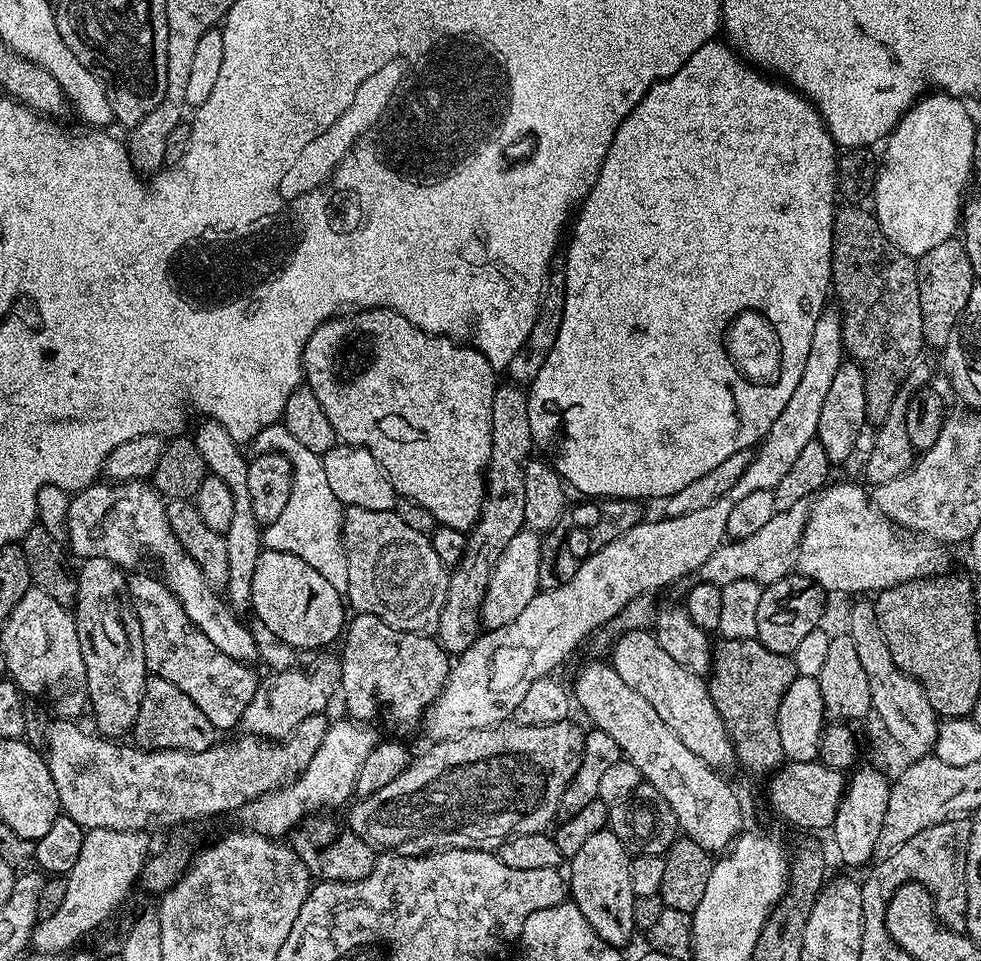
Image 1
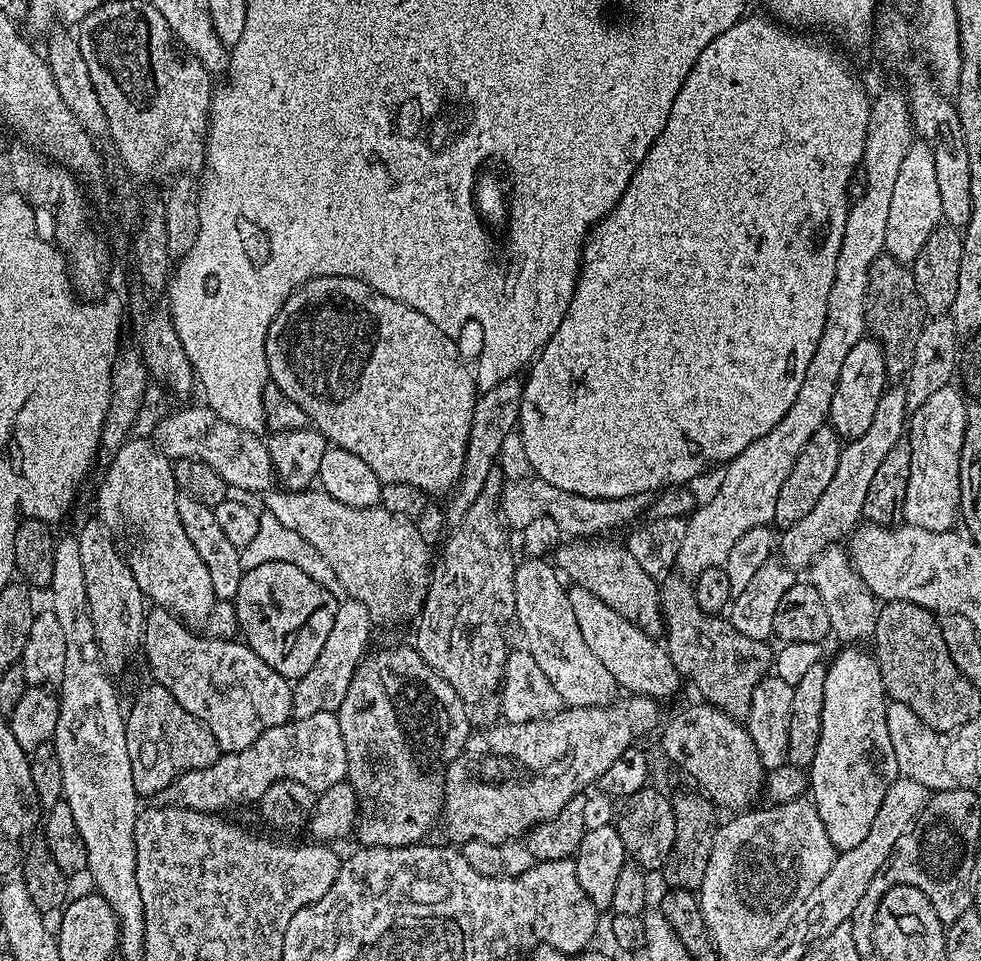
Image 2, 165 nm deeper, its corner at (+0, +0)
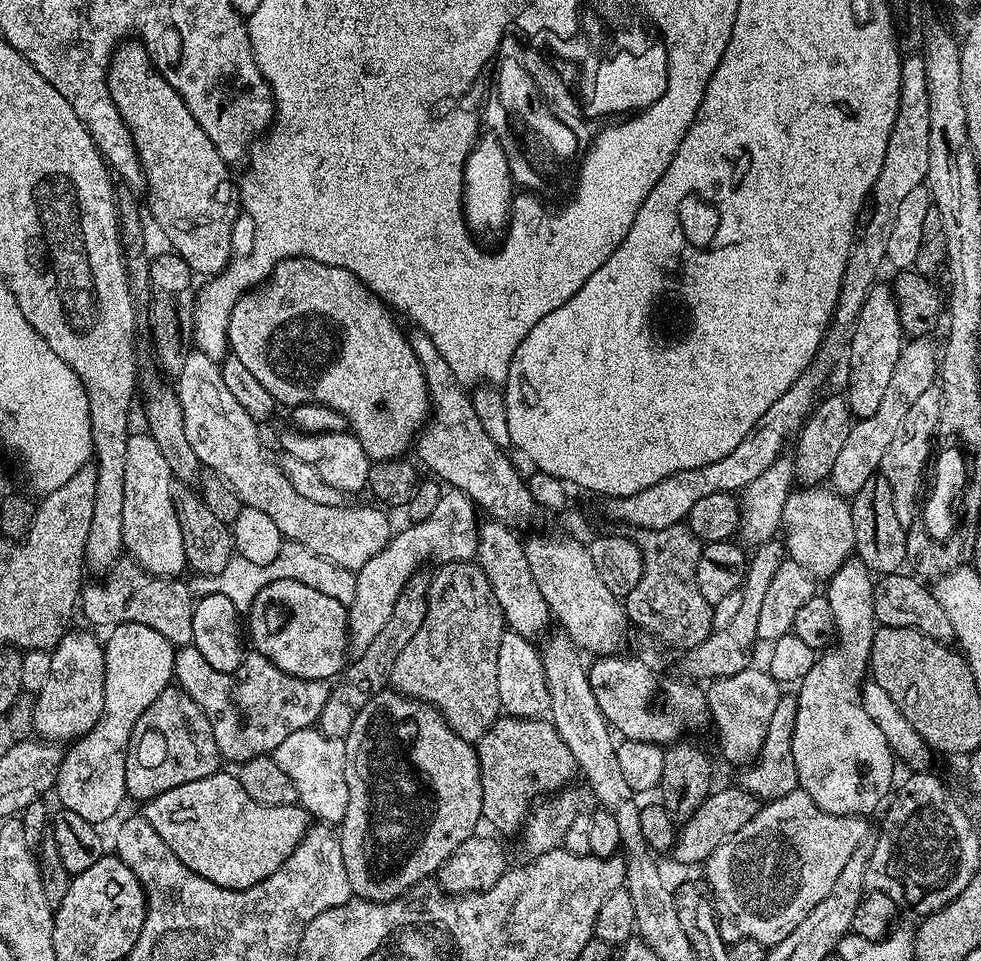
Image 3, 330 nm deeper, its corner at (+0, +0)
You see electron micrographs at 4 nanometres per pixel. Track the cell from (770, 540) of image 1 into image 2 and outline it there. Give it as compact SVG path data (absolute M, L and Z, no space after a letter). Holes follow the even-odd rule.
M904 386L885 387L882 398L878 398L878 407L874 409L874 422L862 438L847 441L841 447L838 458L838 470L834 470L834 478L822 498L799 522L794 526L783 529L778 540L778 556L783 563L793 570L807 569L808 565L822 554L822 550L839 545L845 538L851 537L861 523L866 502L866 489L874 479L882 458L886 458L891 448L900 440L905 439L906 425L910 419L910 411L906 404L906 388ZM844 536L844 537L843 537ZM840 539L842 539L840 541Z

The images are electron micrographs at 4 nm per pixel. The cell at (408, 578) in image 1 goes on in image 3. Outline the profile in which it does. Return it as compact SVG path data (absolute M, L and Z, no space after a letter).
M195 350L189 351L179 365L180 374L178 384L174 389L179 398L179 405L182 406L182 422L186 426L186 442L190 442L194 454L198 454L201 465L207 471L217 472L228 485L238 494L241 505L245 508L262 510L262 514L267 514L278 526L278 530L284 535L285 541L295 542L306 546L314 554L326 558L343 568L359 570L370 562L376 554L392 539L394 528L388 525L388 520L376 508L359 508L356 504L345 502L338 506L321 506L318 502L310 502L307 498L302 498L294 486L290 486L290 478L284 476L284 471L280 468L275 459L268 457L268 452L264 449L264 444L260 441L260 432L257 421L250 418L237 401L234 394L226 387L226 382L222 379L220 364Z

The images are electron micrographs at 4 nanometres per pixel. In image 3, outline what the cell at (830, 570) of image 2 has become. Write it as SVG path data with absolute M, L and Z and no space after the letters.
M797 487L786 498L782 525L782 543L787 559L798 562L798 566L802 566L802 570L806 570L817 581L827 581L853 555L852 506L845 497L833 492L831 487Z

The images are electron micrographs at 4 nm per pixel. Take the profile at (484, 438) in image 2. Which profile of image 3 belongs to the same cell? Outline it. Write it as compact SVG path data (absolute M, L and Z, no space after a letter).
M416 572L410 578L410 582L406 582L402 594L398 594L398 602L394 602L394 610L390 613L386 626L382 626L382 631L371 640L370 646L366 646L361 656L355 657L331 685L326 706L322 706L322 714L318 721L321 732L337 738L347 736L350 726L354 726L354 718L358 718L358 710L362 710L362 706L366 706L370 698L389 687L394 662L398 662L398 654L406 650L410 638L418 634L418 626L422 626L422 618L426 618L428 588L432 584L432 576L426 572Z

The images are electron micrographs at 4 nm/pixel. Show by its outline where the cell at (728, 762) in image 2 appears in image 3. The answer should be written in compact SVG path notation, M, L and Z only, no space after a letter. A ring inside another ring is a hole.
M613 654L593 659L587 669L588 682L598 702L598 710L609 725L625 740L654 742L669 746L681 739L680 728L696 732L709 723L708 698L699 683L687 679L660 680L648 664L625 654ZM688 683L688 684L687 684ZM617 728L617 729L616 729Z

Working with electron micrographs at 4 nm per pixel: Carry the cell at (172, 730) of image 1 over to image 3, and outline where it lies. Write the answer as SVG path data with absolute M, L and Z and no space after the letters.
M170 686L146 706L142 718L134 726L134 734L128 743L126 758L126 790L131 799L147 802L158 794L166 794L166 790L174 790L174 786L186 786L186 782L198 782L198 778L206 778L210 774L221 771L222 757L218 750L218 742L214 742L214 730L210 730L210 722L206 714L202 714L202 706L190 698L178 686Z

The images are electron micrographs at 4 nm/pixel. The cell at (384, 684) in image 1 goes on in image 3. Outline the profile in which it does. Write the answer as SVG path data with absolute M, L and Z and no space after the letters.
M385 690L378 693L362 710L358 710L358 718L354 718L354 726L350 726L347 736L343 737L346 750L346 814L338 825L338 835L342 846L342 862L346 862L346 878L350 878L353 897L361 900L373 900L381 904L387 900L396 900L404 893L412 891L417 884L435 877L440 868L470 838L476 831L476 823L482 820L482 784L480 782L480 767L476 757L475 747L444 721L444 716L432 705L413 700L411 696L401 696L395 690Z

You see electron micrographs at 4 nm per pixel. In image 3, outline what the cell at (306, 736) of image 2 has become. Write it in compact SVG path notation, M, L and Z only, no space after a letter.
M319 727L294 730L294 734L286 734L282 742L270 753L272 760L278 762L282 774L294 782L294 790L298 790L298 803L306 809L311 817L328 826L339 825L346 814L348 791L346 790L346 750L343 739L328 736Z

